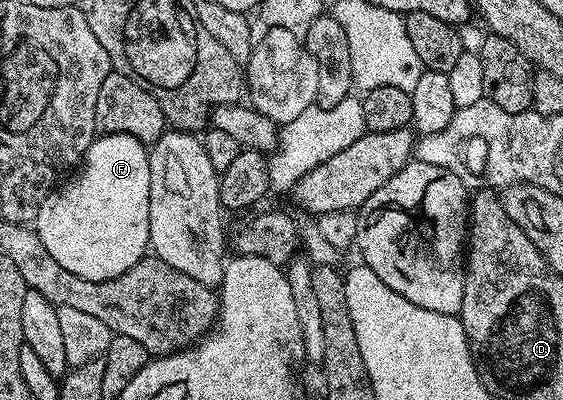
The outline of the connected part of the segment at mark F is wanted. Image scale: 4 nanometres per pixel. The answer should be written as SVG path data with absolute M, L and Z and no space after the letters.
M102 133L82 156L78 174L61 187L55 188L42 200L38 216L32 225L38 231L40 243L72 275L89 281L107 281L124 275L136 262L147 256L150 243L148 227L148 195L150 194L150 154L143 142L123 133Z

